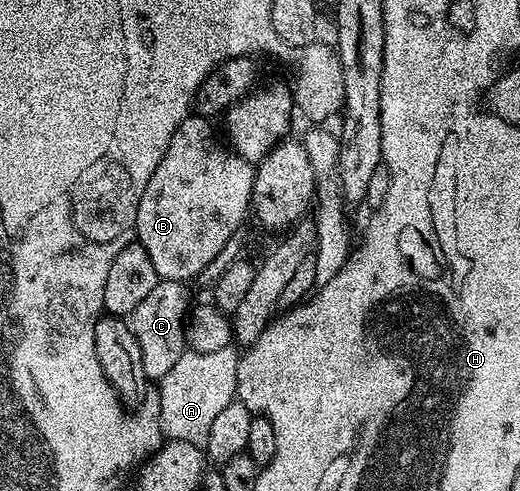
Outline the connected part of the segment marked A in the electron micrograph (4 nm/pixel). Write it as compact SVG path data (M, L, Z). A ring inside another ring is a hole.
M232 345L217 351L186 350L182 353L175 366L158 382L159 417L165 438L184 442L190 447L205 446L215 418L237 396L236 367L239 356L239 350Z

